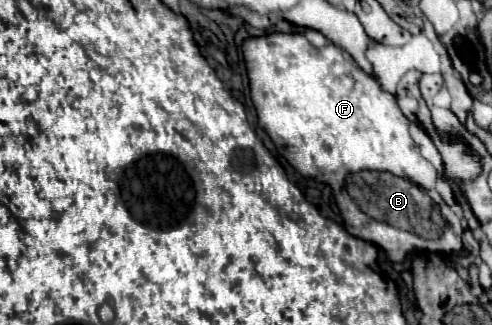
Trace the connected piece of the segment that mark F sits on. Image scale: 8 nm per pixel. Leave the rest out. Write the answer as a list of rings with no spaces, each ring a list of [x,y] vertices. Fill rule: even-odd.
[[[293,25],[297,32],[266,33],[242,41],[242,55],[250,79],[250,97],[258,113],[258,125],[270,135],[278,153],[304,177],[328,183],[340,207],[344,227],[354,237],[360,237],[380,247],[388,261],[402,261],[414,249],[464,253],[460,243],[462,227],[458,217],[442,203],[442,217],[452,225],[454,233],[449,243],[449,228],[438,239],[424,239],[414,233],[396,229],[376,221],[350,205],[350,195],[344,189],[348,173],[356,171],[390,171],[396,177],[412,179],[418,187],[434,191],[438,171],[426,161],[408,133],[408,121],[402,115],[396,97],[382,91],[378,81],[366,75],[346,52],[332,45],[325,37],[318,39],[316,30]]]

